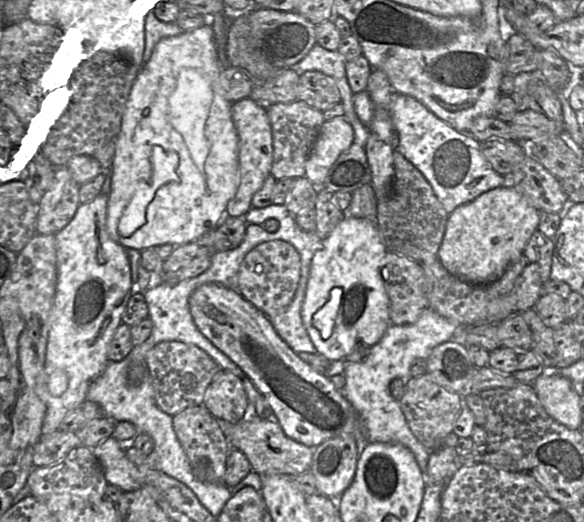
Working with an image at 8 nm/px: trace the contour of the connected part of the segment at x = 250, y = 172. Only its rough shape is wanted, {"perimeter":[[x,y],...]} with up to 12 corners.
{"perimeter":[[231,103],[239,184],[228,216],[252,208],[270,175],[273,148],[264,108]]}

